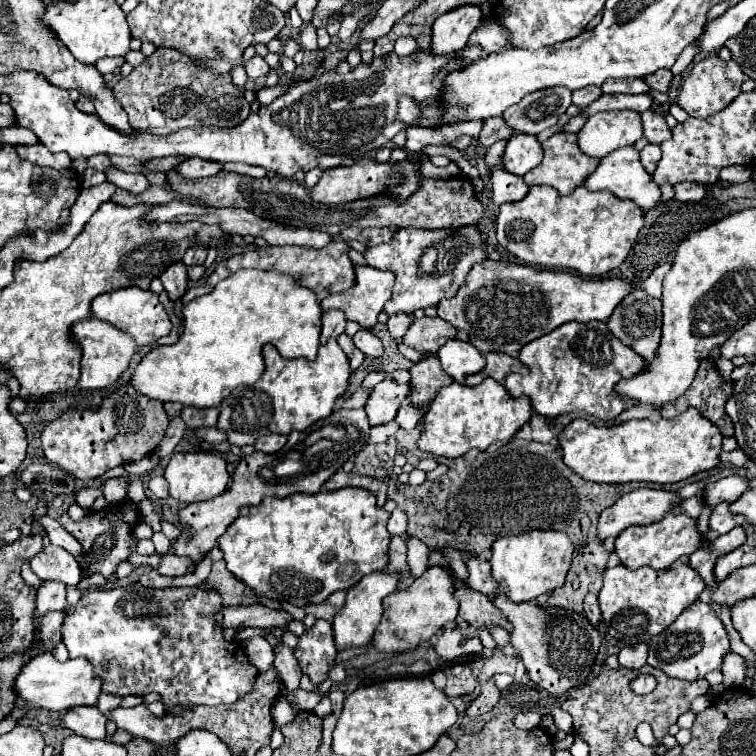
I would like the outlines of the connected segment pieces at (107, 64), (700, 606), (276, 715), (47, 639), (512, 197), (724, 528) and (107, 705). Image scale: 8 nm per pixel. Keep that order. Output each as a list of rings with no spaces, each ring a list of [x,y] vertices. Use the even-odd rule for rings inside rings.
[[[101,58],[97,60],[97,70],[101,74],[107,74],[107,72],[115,72],[117,66],[121,66],[125,60],[123,58]]]
[[[695,602],[665,632],[661,632],[661,636],[655,636],[649,642],[647,664],[663,670],[671,678],[697,680],[697,678],[705,678],[705,674],[713,670],[721,670],[723,660],[729,652],[731,652],[731,644],[725,624],[715,616],[709,604]]]
[[[279,696],[275,702],[273,702],[273,708],[271,708],[271,716],[273,716],[273,724],[279,728],[287,722],[293,720],[295,712],[291,710],[291,706],[287,704],[287,700],[283,696]]]
[[[47,612],[41,618],[41,640],[45,642],[47,650],[51,650],[57,642],[61,642],[61,626],[65,620],[65,612]]]
[[[495,168],[491,182],[495,206],[501,206],[505,202],[519,202],[529,192],[529,186],[523,182],[523,178],[507,172],[505,168]]]
[[[723,502],[723,504],[717,504],[709,516],[709,528],[717,534],[727,534],[731,528],[735,526],[741,526],[745,522],[743,516],[735,516],[729,512],[729,504]]]
[[[103,692],[103,694],[99,696],[99,700],[97,700],[97,708],[105,714],[105,712],[109,712],[111,708],[117,708],[117,706],[121,704],[121,700],[123,700],[123,696],[119,696],[119,694]]]

